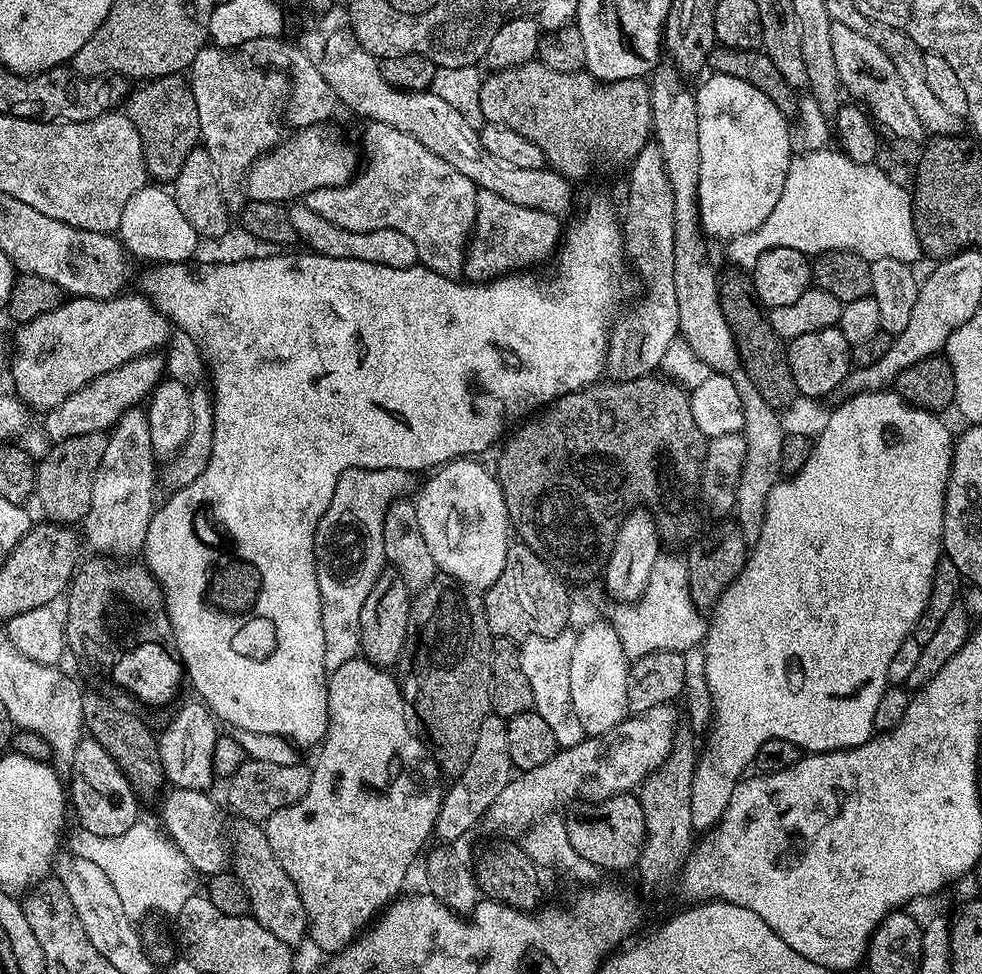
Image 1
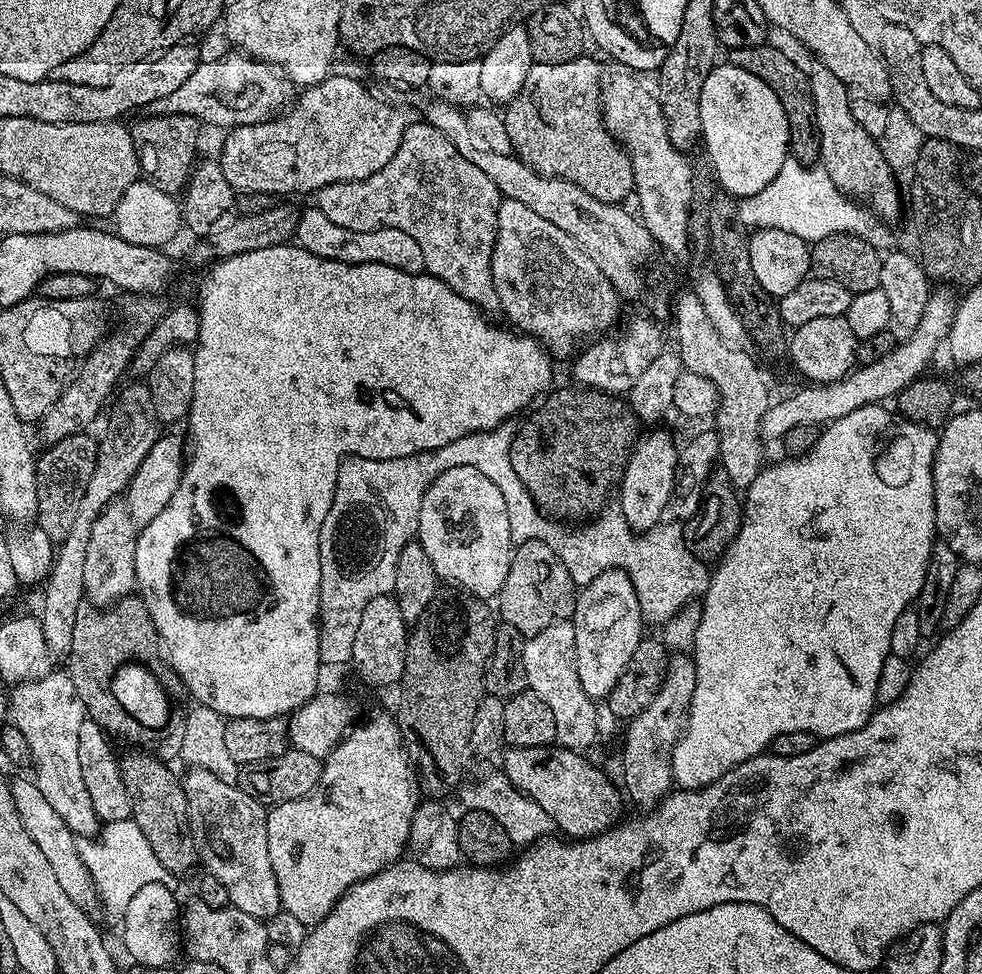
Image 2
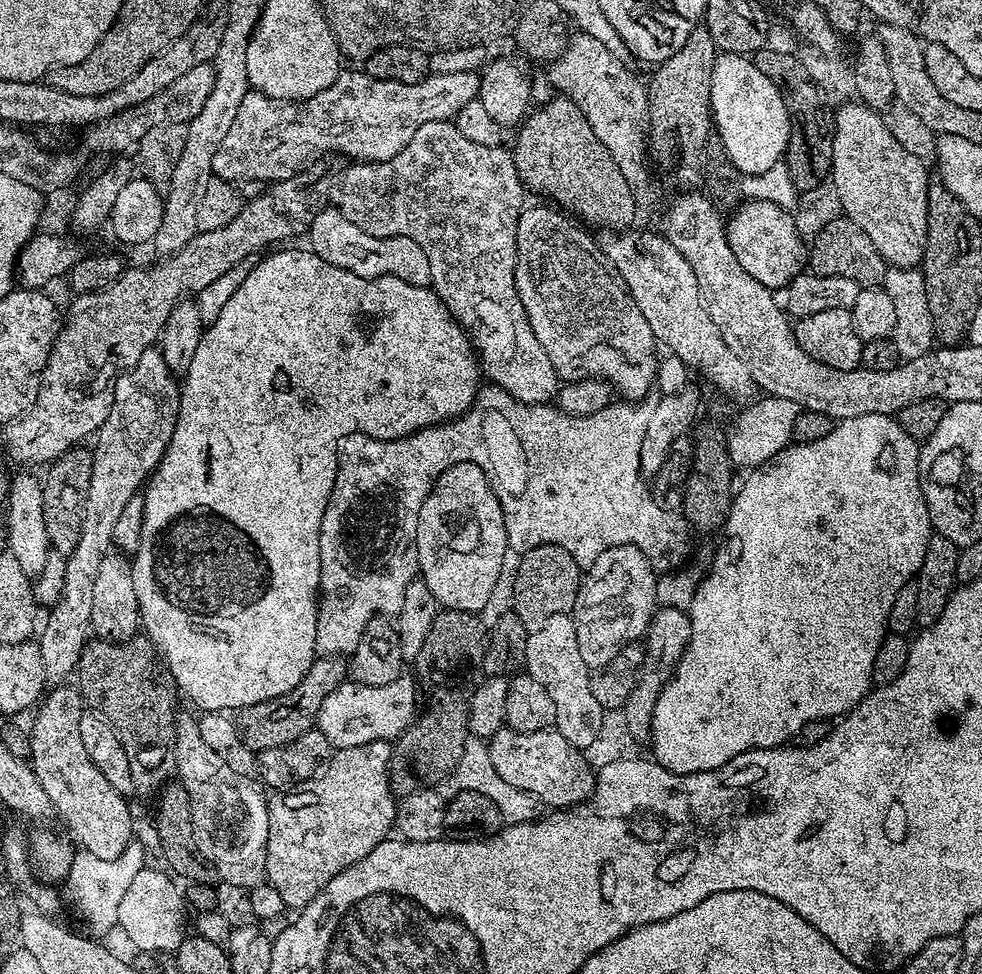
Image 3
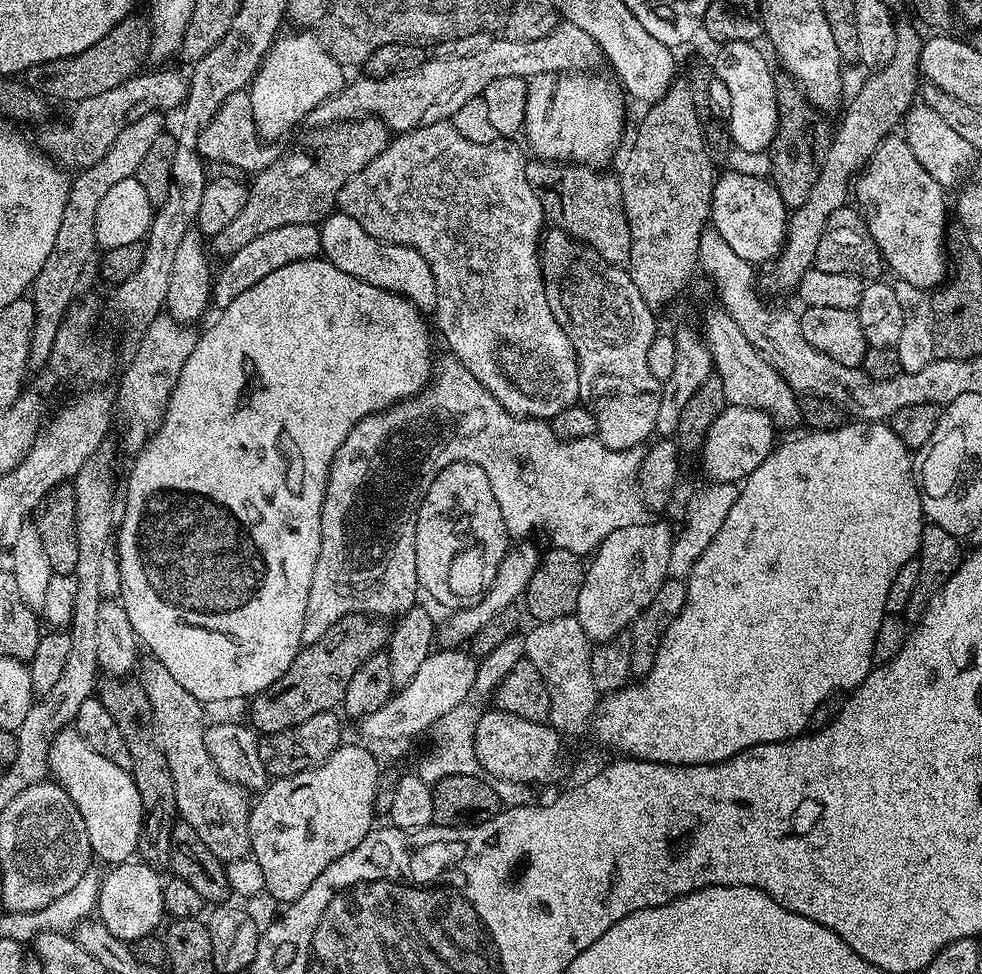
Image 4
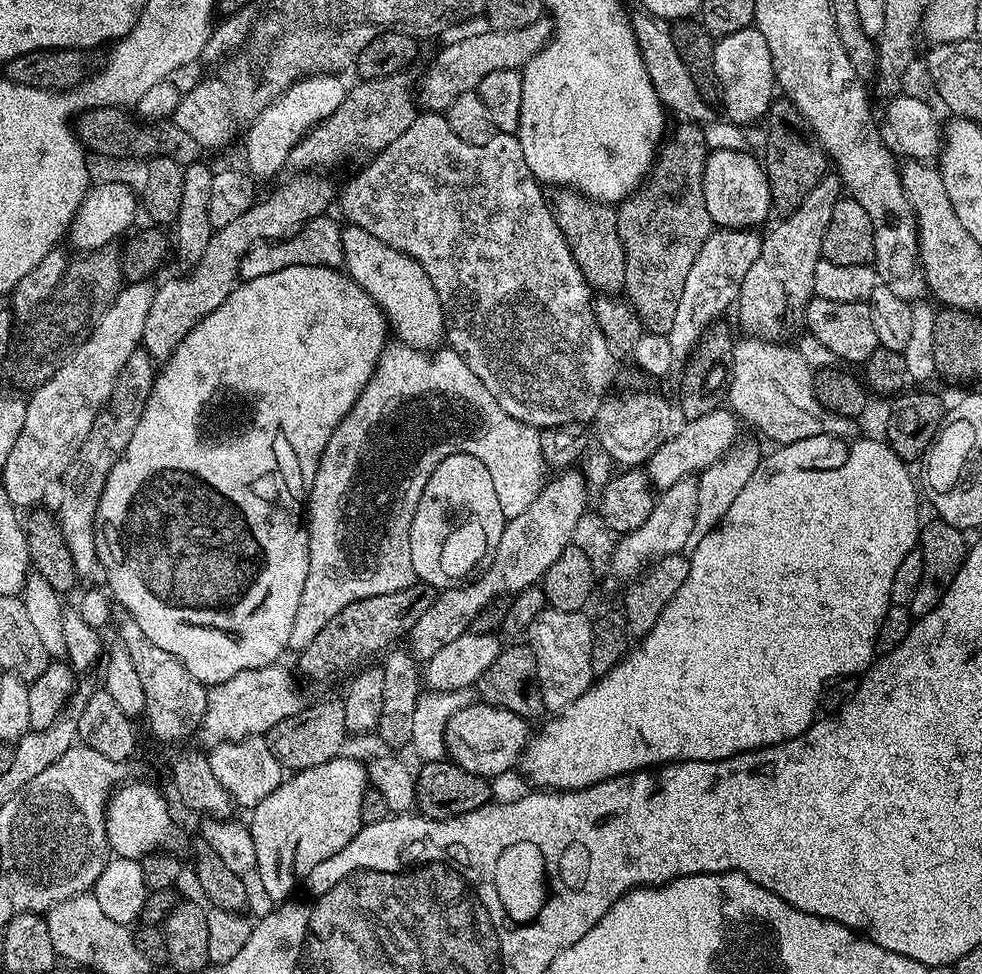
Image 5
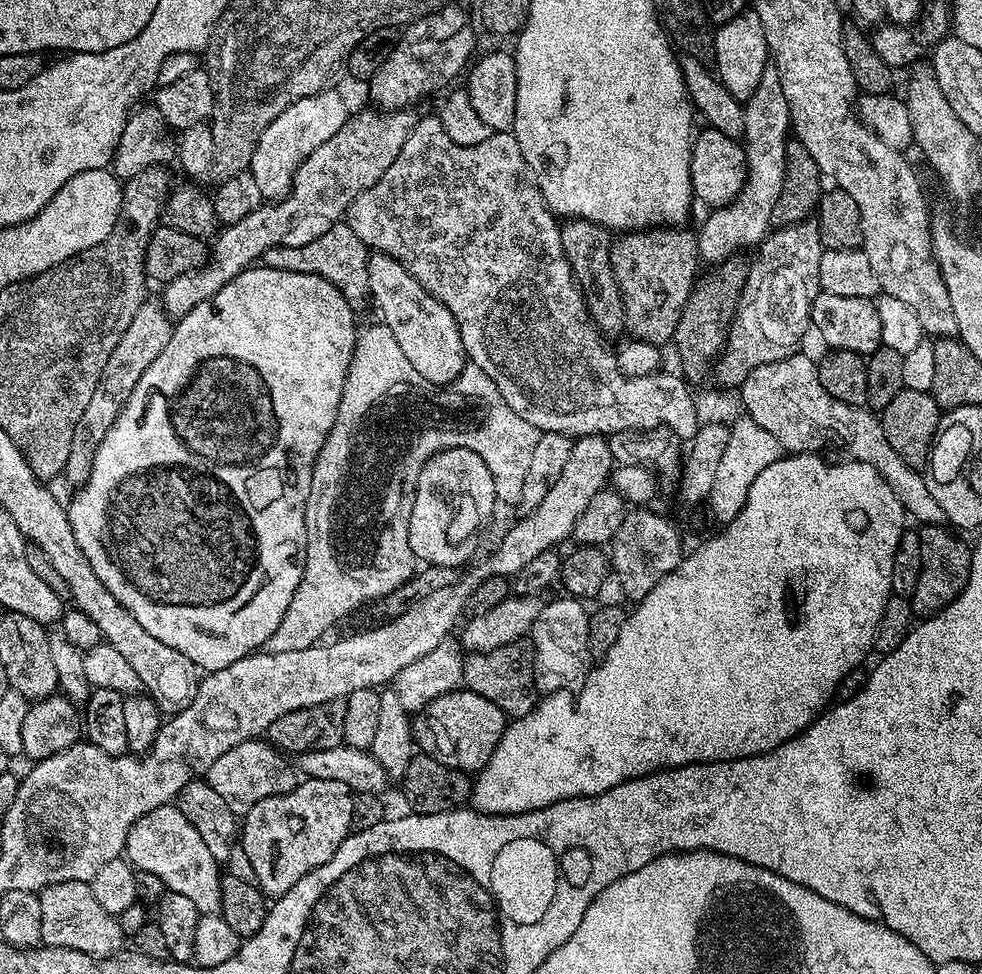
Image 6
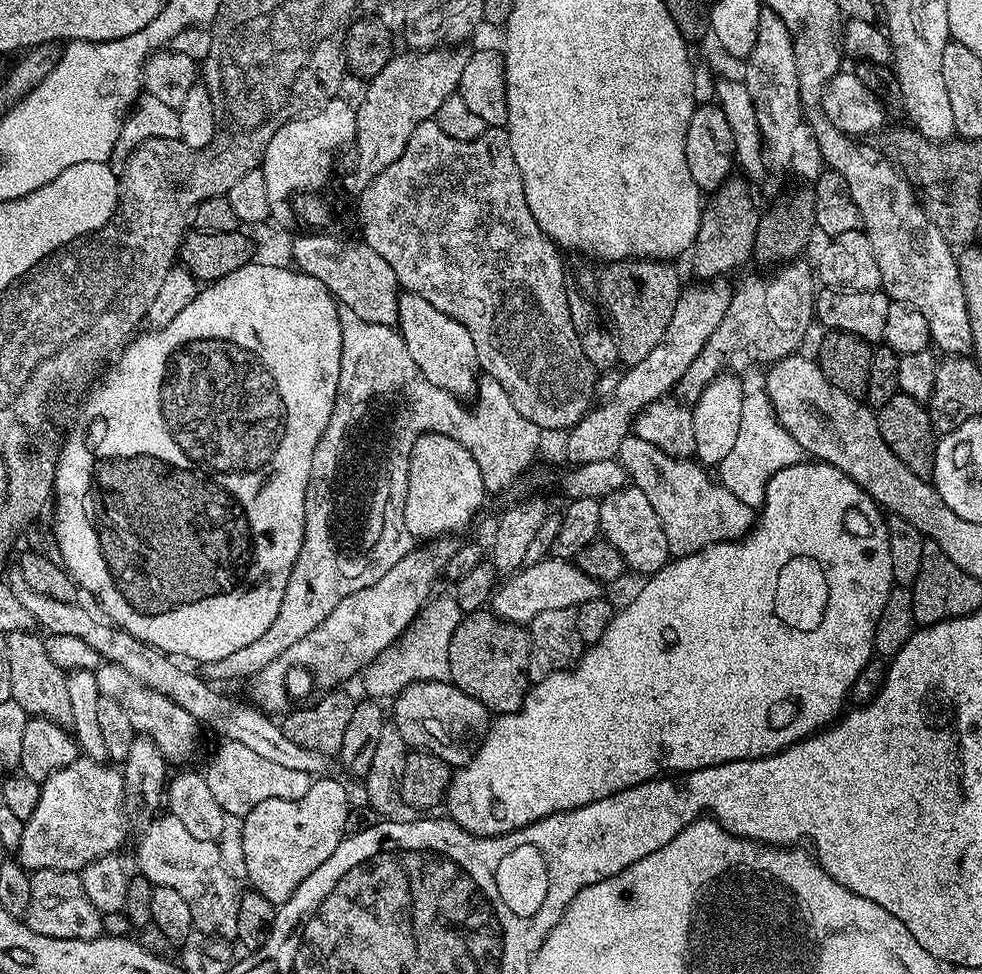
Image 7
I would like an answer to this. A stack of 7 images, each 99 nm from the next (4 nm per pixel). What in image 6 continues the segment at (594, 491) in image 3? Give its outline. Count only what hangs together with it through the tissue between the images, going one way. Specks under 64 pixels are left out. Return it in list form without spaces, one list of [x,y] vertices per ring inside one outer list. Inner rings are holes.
[[[375,323],[365,328],[363,325],[357,331],[350,370],[344,375],[346,386],[342,386],[342,402],[338,402],[334,426],[314,462],[310,494],[306,498],[304,536],[308,545],[302,582],[298,582],[298,590],[294,590],[294,598],[290,606],[286,606],[278,630],[270,634],[266,645],[269,652],[306,650],[319,645],[320,635],[330,631],[359,604],[386,596],[411,579],[414,557],[408,537],[410,510],[418,490],[418,474],[422,474],[422,466],[426,466],[434,454],[451,448],[474,450],[494,478],[497,497],[512,506],[520,503],[538,429],[506,406],[506,398],[502,398],[498,386],[474,363],[465,363],[460,377],[451,384],[437,386],[426,382],[426,378],[410,366],[410,358],[402,354],[390,326]]]

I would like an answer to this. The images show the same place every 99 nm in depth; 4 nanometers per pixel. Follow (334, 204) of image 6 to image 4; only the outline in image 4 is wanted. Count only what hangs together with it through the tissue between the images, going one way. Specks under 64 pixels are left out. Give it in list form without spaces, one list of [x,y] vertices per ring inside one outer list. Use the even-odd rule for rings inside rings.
[[[161,314],[139,333],[136,353],[120,378],[120,393],[117,391],[114,396],[119,423],[120,420],[124,423],[124,448],[131,454],[139,453],[164,421],[174,386],[178,386],[178,374],[182,374],[182,366],[192,357],[198,339],[197,329],[194,329],[178,323],[173,316]]]

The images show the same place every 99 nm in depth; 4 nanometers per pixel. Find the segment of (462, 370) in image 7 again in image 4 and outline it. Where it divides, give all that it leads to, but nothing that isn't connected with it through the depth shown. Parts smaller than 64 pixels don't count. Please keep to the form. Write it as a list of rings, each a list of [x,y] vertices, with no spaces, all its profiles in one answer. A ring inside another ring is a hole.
[[[339,210],[329,212],[319,225],[319,230],[323,259],[338,266],[338,270],[362,282],[370,282],[370,286],[378,286],[387,292],[405,296],[412,305],[425,314],[435,309],[434,274],[430,270],[430,262],[426,262],[426,258],[422,258],[418,250],[401,244],[388,244],[384,240],[366,234],[366,230],[362,230],[362,226],[354,222],[354,218]]]

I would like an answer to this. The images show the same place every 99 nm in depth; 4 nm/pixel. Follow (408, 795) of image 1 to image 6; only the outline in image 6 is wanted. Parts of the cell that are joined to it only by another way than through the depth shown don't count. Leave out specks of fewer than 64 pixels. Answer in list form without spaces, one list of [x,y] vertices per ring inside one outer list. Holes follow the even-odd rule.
[[[305,779],[293,792],[266,798],[246,813],[242,847],[250,866],[254,866],[255,883],[265,897],[286,895],[310,870],[334,858],[338,846],[354,828],[352,800],[354,794],[342,782]]]

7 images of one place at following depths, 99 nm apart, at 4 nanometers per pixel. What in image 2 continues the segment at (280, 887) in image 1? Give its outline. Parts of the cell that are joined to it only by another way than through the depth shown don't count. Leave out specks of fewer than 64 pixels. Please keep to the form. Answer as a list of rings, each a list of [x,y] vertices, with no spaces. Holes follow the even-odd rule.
[[[189,767],[188,773],[183,773],[182,783],[184,785],[184,793],[186,794],[186,802],[188,803],[188,831],[192,837],[193,844],[196,845],[196,854],[201,865],[205,864],[207,875],[218,878],[218,882],[222,882],[222,886],[226,886],[226,894],[231,907],[242,910],[246,914],[250,914],[254,919],[265,922],[272,917],[276,917],[282,912],[280,907],[280,894],[278,892],[278,882],[274,878],[274,866],[270,866],[270,850],[268,849],[268,812],[265,805],[251,791],[243,792],[239,783],[227,784],[224,780],[219,780],[214,774],[210,774],[210,770],[202,770],[201,768]]]

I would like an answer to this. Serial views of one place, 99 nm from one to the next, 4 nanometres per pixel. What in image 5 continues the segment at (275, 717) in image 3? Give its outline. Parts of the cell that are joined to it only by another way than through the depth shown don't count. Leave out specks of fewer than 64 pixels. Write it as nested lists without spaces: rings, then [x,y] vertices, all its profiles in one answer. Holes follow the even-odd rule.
[[[413,582],[410,587],[404,587],[402,590],[352,602],[318,632],[310,646],[298,653],[301,670],[316,680],[328,680],[375,652],[383,653],[393,645],[392,641],[403,635],[405,637],[411,631],[437,595],[437,591],[430,585]]]

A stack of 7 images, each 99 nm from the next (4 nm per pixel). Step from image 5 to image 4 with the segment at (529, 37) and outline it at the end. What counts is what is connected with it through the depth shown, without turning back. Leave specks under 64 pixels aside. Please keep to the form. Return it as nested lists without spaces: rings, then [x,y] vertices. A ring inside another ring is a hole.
[[[561,19],[546,38],[534,38],[530,42],[518,42],[497,38],[487,44],[481,43],[473,53],[462,57],[435,57],[425,59],[418,70],[410,70],[401,76],[382,77],[380,80],[371,78],[359,78],[353,82],[345,83],[339,92],[326,102],[322,102],[313,110],[307,118],[307,123],[312,126],[325,124],[339,124],[341,120],[363,120],[365,116],[374,116],[388,127],[389,133],[399,134],[409,132],[412,128],[419,128],[422,124],[436,124],[440,120],[451,121],[452,116],[464,105],[470,102],[470,98],[483,96],[486,86],[494,82],[494,78],[522,78],[528,80],[538,74],[550,74],[551,72],[583,73],[585,70],[596,70],[602,64],[600,48],[579,26],[574,26],[568,20]]]

